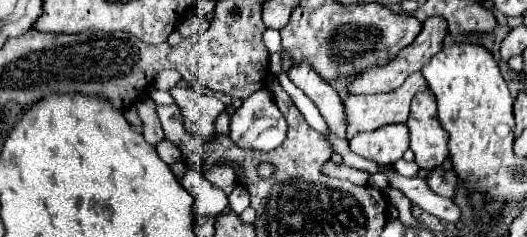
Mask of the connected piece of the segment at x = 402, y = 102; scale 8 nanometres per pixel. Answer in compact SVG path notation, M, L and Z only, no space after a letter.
M421 72L411 74L403 86L399 86L393 92L387 94L373 94L373 96L349 96L345 100L345 112L347 112L347 138L353 138L359 132L369 132L369 130L377 130L379 126L385 124L397 124L397 122L407 122L409 112L411 112L411 102L415 98L415 94L429 90L425 76Z

